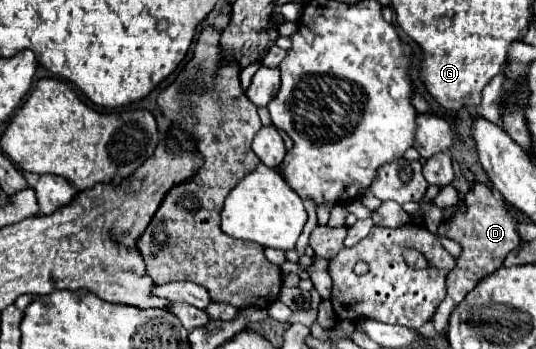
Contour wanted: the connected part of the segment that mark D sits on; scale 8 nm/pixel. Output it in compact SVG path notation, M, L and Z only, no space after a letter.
M474 184L470 188L470 192L464 198L466 202L466 214L456 216L448 222L442 222L438 232L444 236L450 236L452 240L456 240L462 246L462 254L460 260L456 262L456 268L452 268L446 276L446 286L448 286L448 294L444 298L444 302L436 308L434 316L430 318L430 322L434 324L436 332L444 332L448 326L448 316L454 310L456 304L460 304L464 300L464 296L488 274L492 274L494 270L502 268L504 258L508 256L510 250L514 250L520 244L520 234L518 234L518 224L520 218L516 216L516 212L510 208L510 204L500 198L498 194L494 194L494 190L486 184Z

